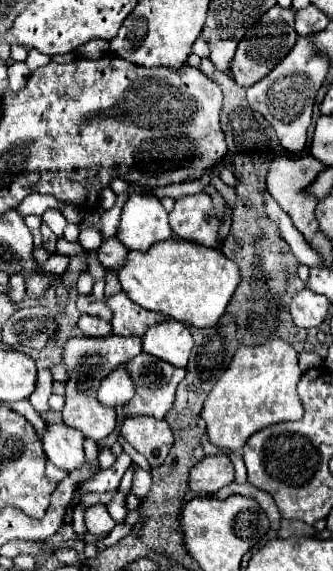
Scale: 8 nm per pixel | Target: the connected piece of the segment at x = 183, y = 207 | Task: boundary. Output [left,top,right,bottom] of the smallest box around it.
[170,193,218,247]

